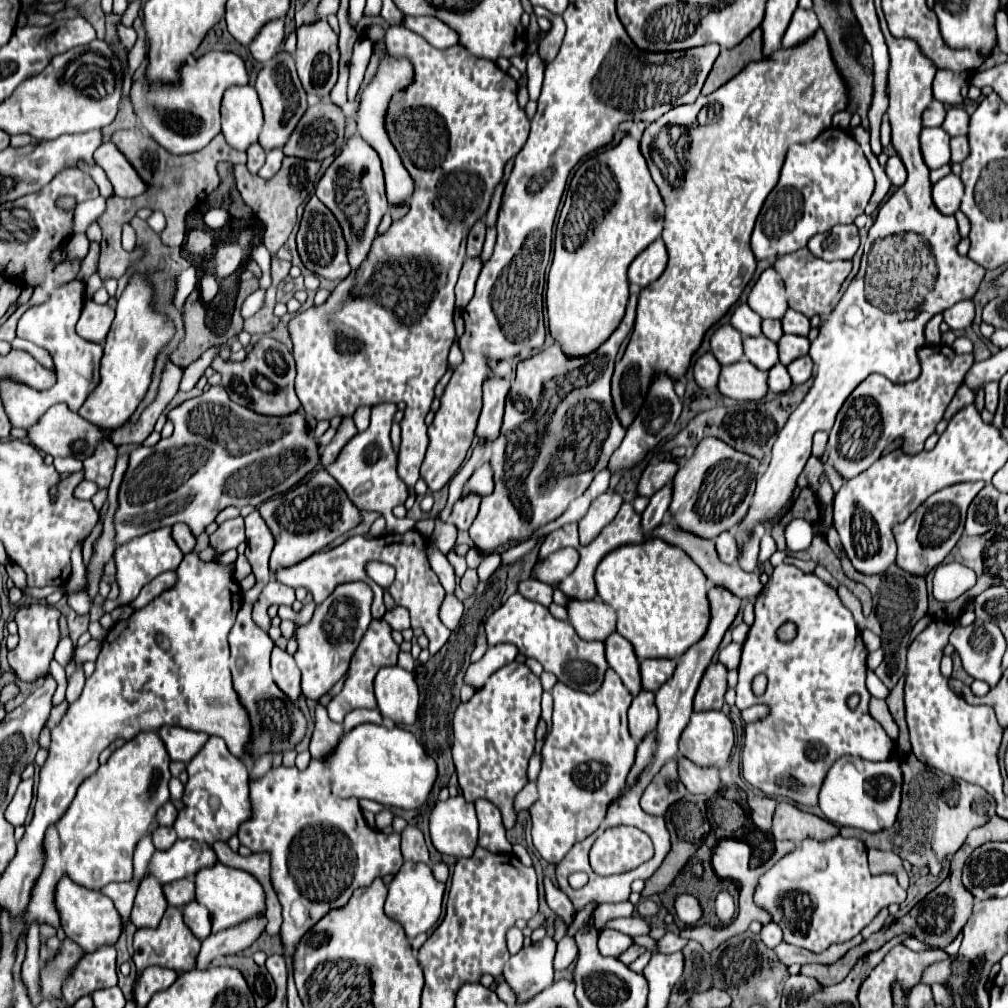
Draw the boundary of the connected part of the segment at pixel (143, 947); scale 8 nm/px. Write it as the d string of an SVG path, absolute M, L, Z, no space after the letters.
M167 907L161 923L155 929L151 929L151 927L137 929L133 947L135 947L133 963L135 963L137 969L136 981L141 975L141 971L145 971L147 967L153 967L153 965L167 967L167 969L173 969L177 973L195 969L195 957L197 957L197 953L200 951L201 941L197 937L193 937L193 933L189 933L189 927L183 921L181 909Z

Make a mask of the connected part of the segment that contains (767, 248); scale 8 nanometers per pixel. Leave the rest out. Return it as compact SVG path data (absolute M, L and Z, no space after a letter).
M831 127L831 129L825 129L811 143L791 145L781 169L779 183L765 199L765 205L757 217L757 223L751 235L751 249L755 259L763 261L763 259L773 259L777 255L793 253L805 247L815 233L825 233L837 223L853 223L855 217L865 213L865 205L869 203L873 189L875 189L875 179L873 179L869 161L861 153L861 147L857 145L857 141L853 141L853 137L849 137L845 129Z

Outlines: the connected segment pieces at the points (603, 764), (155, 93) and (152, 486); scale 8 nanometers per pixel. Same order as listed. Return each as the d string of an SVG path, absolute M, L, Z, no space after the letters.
M613 669L607 671L601 689L593 695L575 691L563 683L557 683L551 693L555 701L553 725L541 749L543 767L537 779L539 799L531 807L531 835L539 855L547 863L559 863L577 841L587 839L601 825L609 803L621 789L625 789L629 769L633 767L637 743L633 741L627 729L627 709L631 705L633 695L625 689L625 685L621 685L621 679L617 677L617 673L613 673Z
M211 51L203 55L195 65L187 65L181 71L181 83L175 87L163 85L147 85L147 81L139 81L131 87L131 103L143 125L143 129L169 153L187 155L197 153L209 141L221 133L221 97L229 85L247 85L249 73L245 69L245 61L235 53L219 53Z
M215 385L203 391L203 395L171 409L167 419L175 427L169 439L161 439L155 447L137 447L129 455L129 467L119 487L119 507L113 517L115 545L127 545L133 537L141 537L149 531L175 525L179 521L187 523L191 531L199 535L209 523L215 521L215 515L221 509L229 505L257 507L297 485L321 463L319 443L307 425L303 409L291 413L289 417L265 417L231 401L223 385Z

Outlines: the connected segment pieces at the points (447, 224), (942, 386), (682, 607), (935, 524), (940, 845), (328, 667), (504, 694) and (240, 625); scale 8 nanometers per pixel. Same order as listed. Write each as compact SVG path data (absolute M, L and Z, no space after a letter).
M389 27L387 31L387 49L389 49L389 55L395 59L395 57L405 57L411 61L413 65L413 81L393 93L393 101L389 103L389 109L385 113L385 131L389 133L389 139L393 141L393 147L397 149L405 169L409 171L409 175L413 177L415 181L415 193L411 197L411 209L409 213L395 221L389 231L381 237L377 237L373 241L373 247L371 247L371 253L367 257L367 261L353 273L349 273L349 277L345 277L337 287L335 291L331 293L331 297L321 305L321 307L311 307L303 313L299 313L295 319L291 319L289 323L289 333L291 333L291 339L293 339L293 357L295 357L295 363L297 363L297 379L295 379L295 391L297 391L297 397L305 409L305 413L309 417L313 417L315 421L321 421L321 419L333 419L335 415L339 417L351 417L355 413L357 407L361 405L379 405L379 403L399 403L403 401L406 407L404 410L404 417L400 422L401 427L401 445L399 445L399 453L397 460L397 475L405 481L407 487L415 487L417 483L417 475L419 475L419 465L421 465L421 459L423 459L423 453L427 449L427 425L425 425L425 415L429 413L431 409L431 401L433 401L433 389L437 385L437 381L443 377L445 369L447 369L447 353L449 353L449 347L455 343L457 335L455 335L455 325L453 325L453 309L455 309L455 283L457 283L457 277L459 277L459 271L463 266L466 254L466 238L469 229L473 227L473 223L485 215L487 207L489 207L489 199L491 199L491 193L495 189L495 185L501 181L503 177L503 165L507 163L507 159L515 157L519 153L519 149L525 145L527 141L527 135L529 135L529 119L525 115L525 111L519 109L517 105L517 81L513 77L509 77L505 71L501 71L493 61L489 59L479 59L479 57L473 57L463 45L453 45L449 49L435 49L431 47L421 35L405 29L405 27Z
M943 343L921 347L919 355L923 357L923 373L919 379L905 385L893 385L883 375L869 375L843 403L829 433L827 453L835 471L845 481L869 469L895 439L903 439L903 453L907 455L923 451L925 439L935 433L947 405L974 364L973 353L958 355Z
M647 539L609 553L595 573L597 595L617 609L617 633L631 641L639 661L679 659L709 629L707 577L677 545Z
M957 483L933 493L915 513L911 513L903 523L899 523L893 533L897 539L897 567L913 573L913 577L927 577L943 559L951 553L959 537L963 535L967 507L985 483Z
M913 755L903 759L903 799L897 823L893 829L885 829L879 833L865 833L853 829L849 837L861 839L869 849L879 851L893 851L901 859L909 861L915 867L929 867L933 875L939 875L943 869L945 859L953 857L961 845L965 845L965 837L971 829L985 825L989 817L995 815L993 795L989 795L979 785L955 779L941 771L929 769L925 763L917 761Z
M351 581L339 585L315 609L313 619L305 627L297 629L299 649L295 653L295 661L301 669L301 689L307 699L319 699L347 673L349 659L371 623L371 613L369 613L371 601L373 601L373 593L365 583Z
M513 661L505 667L501 667L499 671L495 671L489 677L489 681L479 691L475 691L475 695L469 701L459 703L455 717L453 717L451 753L453 753L453 763L457 769L461 793L465 797L465 801L469 801L469 803L475 803L477 799L487 799L493 805L497 805L497 809L501 811L505 829L511 829L517 823L515 795L529 781L527 765L535 751L535 727L541 719L541 693L543 693L543 689L541 689L539 677L533 675L527 665Z
M243 603L243 607L239 609L237 623L229 633L229 645L231 645L233 687L239 695L241 705L245 705L251 721L251 737L245 751L253 759L259 759L265 753L275 755L295 749L307 733L307 719L299 709L299 705L295 701L289 701L289 697L285 697L285 693L281 693L281 689L271 679L269 655L273 649L273 641L263 629L259 629L253 623L251 609L253 609L251 603Z

